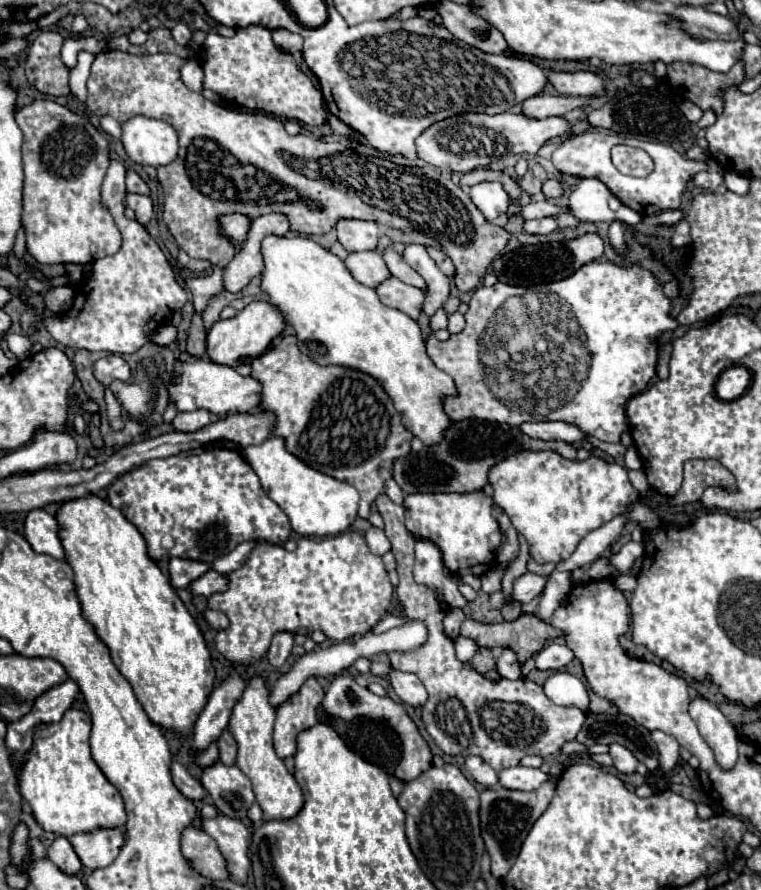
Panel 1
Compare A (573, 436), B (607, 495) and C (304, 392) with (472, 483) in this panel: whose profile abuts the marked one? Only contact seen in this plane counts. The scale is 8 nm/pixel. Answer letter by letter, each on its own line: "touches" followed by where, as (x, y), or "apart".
A: touches (544, 439)
B: touches (527, 449)
C: touches (395, 460)

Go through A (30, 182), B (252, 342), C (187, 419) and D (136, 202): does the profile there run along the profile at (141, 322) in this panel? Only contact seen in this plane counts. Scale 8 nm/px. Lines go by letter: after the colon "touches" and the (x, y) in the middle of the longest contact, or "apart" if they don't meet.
A: touches (111, 215)
B: apart
C: apart
D: touches (139, 222)

